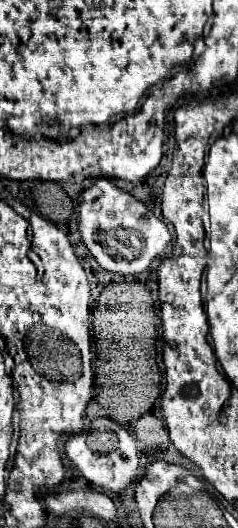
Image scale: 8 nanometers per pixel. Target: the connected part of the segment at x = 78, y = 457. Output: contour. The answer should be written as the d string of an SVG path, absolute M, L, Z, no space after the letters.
M96 418L90 422L90 426L86 430L76 434L74 438L68 438L66 454L78 466L78 470L90 484L106 488L116 494L120 494L134 482L134 478L138 474L138 466L140 466L134 436L122 424L118 424L110 418Z

